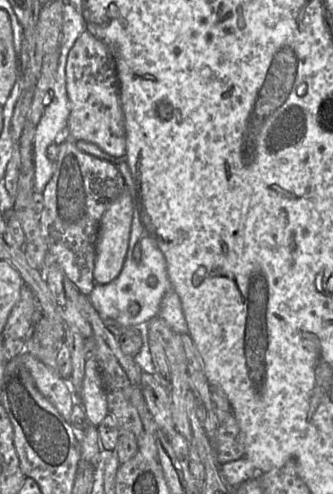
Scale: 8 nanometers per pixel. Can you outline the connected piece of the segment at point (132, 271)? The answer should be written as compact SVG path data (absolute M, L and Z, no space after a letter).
M148 232L139 239L141 260L133 258L133 248L128 247L127 256L119 276L107 284L96 283L88 299L105 321L112 319L124 329L138 329L146 327L148 323L158 317L160 304L164 295L173 290L167 273L166 259L157 241Z

